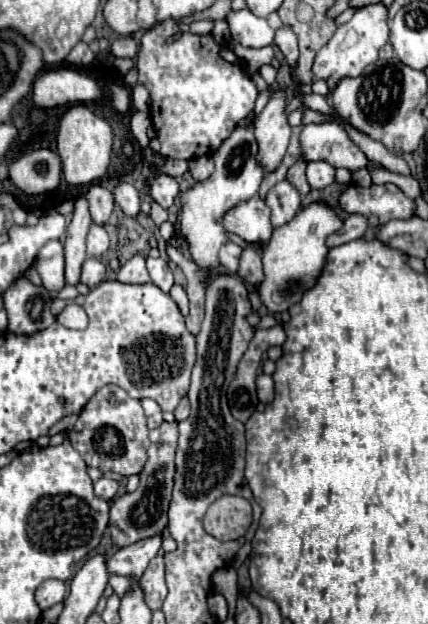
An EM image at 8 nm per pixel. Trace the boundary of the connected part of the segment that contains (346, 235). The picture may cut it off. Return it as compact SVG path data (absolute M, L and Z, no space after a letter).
M352 214L352 216L344 218L344 224L342 224L340 232L334 232L332 236L326 238L326 246L328 248L340 246L344 242L350 242L350 240L360 238L364 232L366 232L366 218L362 218L358 214Z

